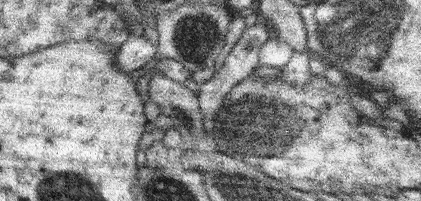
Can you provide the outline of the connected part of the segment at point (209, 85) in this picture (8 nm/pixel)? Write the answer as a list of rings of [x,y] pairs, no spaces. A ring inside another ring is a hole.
[[[258,19],[253,26],[244,28],[240,38],[228,51],[227,57],[224,57],[222,67],[219,68],[206,82],[200,85],[196,97],[201,114],[200,127],[202,127],[204,133],[212,133],[214,117],[216,116],[217,110],[221,108],[221,104],[223,104],[223,97],[229,93],[229,90],[234,85],[243,81],[256,67],[258,67],[258,51],[260,50],[261,44],[271,38],[271,32],[268,27],[266,27],[266,24],[260,19]]]

